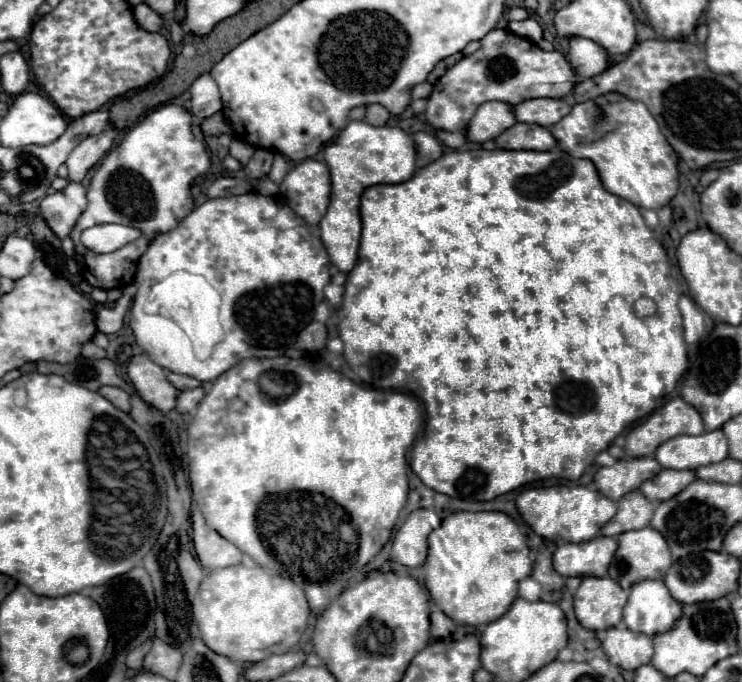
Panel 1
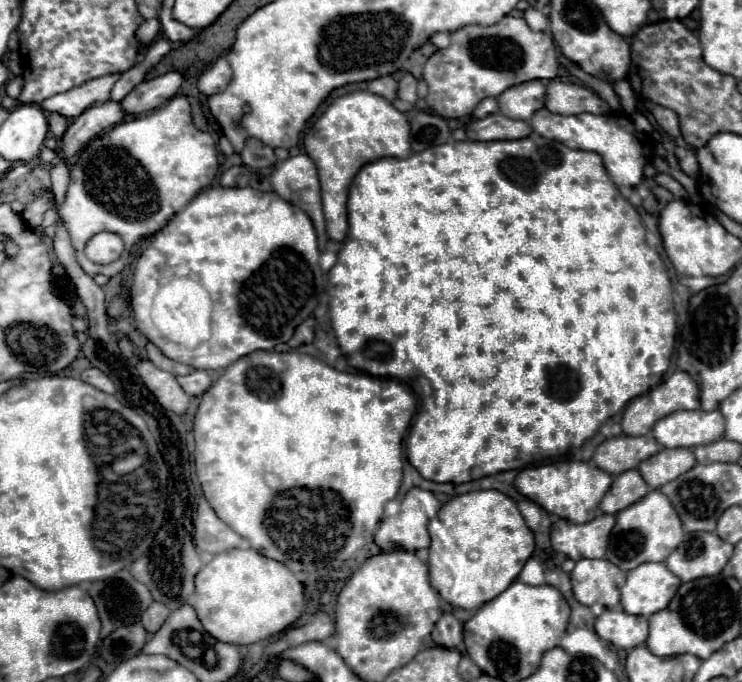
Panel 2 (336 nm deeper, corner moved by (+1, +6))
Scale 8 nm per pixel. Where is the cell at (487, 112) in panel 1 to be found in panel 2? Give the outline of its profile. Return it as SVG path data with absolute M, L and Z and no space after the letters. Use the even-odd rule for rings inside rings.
M524 82L520 86L508 88L498 96L500 112L508 118L530 120L536 110L544 108L546 84L548 82Z

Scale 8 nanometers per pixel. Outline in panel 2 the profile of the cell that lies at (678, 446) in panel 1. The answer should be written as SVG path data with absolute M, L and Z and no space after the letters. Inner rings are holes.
M680 410L660 418L652 434L664 448L694 448L724 436L724 416L720 410Z

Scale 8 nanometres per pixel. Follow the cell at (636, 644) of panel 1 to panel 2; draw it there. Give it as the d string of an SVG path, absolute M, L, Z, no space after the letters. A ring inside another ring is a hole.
M606 608L596 618L594 628L602 640L624 650L642 646L648 638L648 618L626 614L620 608Z

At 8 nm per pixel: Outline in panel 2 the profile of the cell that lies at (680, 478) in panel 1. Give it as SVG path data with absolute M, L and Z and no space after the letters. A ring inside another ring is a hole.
M664 448L652 458L640 462L638 470L650 488L662 488L664 484L684 474L684 470L690 470L694 464L696 458L692 454L692 448Z

